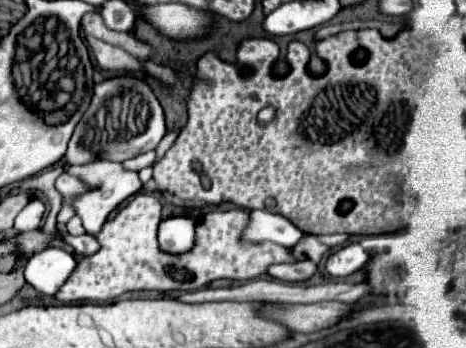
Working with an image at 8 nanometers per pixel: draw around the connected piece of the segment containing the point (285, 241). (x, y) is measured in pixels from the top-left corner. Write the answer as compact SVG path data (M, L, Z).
M253 210L249 216L247 240L251 240L251 242L269 240L279 246L293 248L301 236L303 236L303 232L279 214L271 214L265 210Z

